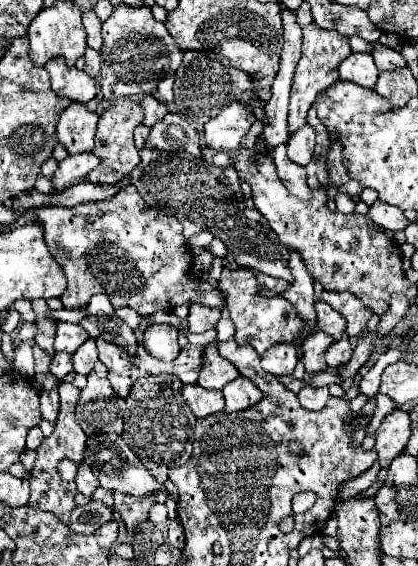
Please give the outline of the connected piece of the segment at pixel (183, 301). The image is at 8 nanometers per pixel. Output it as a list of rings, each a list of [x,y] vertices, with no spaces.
[[[130,185],[114,199],[80,203],[76,207],[40,207],[34,211],[36,221],[44,225],[44,237],[48,249],[60,261],[66,271],[68,289],[60,297],[66,309],[78,309],[90,301],[96,293],[106,293],[114,307],[132,307],[140,315],[152,315],[160,309],[174,309],[178,305],[190,307],[192,303],[204,303],[222,309],[222,297],[208,281],[196,281],[190,277],[192,253],[182,237],[182,225],[154,209],[148,209],[142,197]]]

